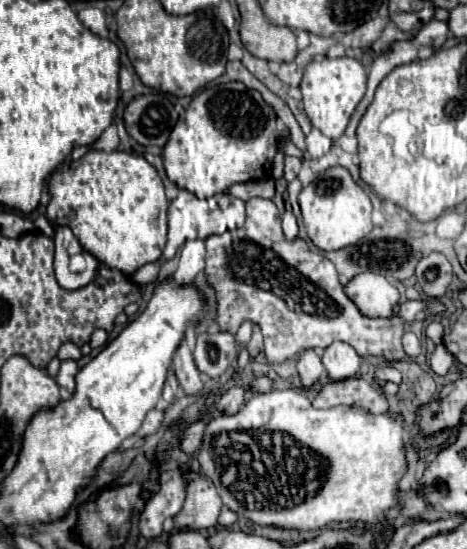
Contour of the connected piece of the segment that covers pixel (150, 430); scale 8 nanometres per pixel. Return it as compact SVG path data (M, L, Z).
M151 410L151 412L147 414L147 418L145 418L145 422L143 422L143 426L139 428L137 434L139 434L141 438L155 434L155 432L161 428L163 418L165 418L165 412L163 412L163 410Z

